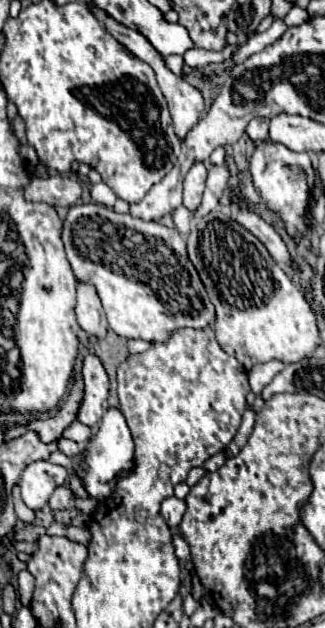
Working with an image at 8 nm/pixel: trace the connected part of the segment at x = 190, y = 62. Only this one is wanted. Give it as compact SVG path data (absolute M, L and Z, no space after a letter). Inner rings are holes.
M227 44L220 52L193 48L183 55L184 63L191 68L197 68L211 63L222 62L230 58L239 47L239 44Z

